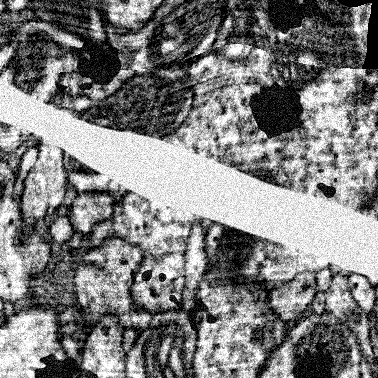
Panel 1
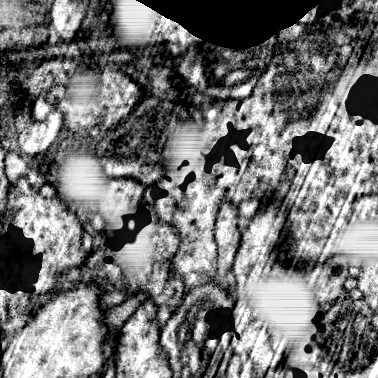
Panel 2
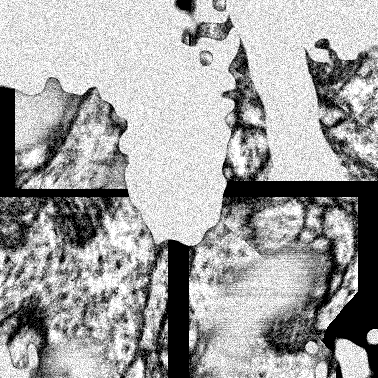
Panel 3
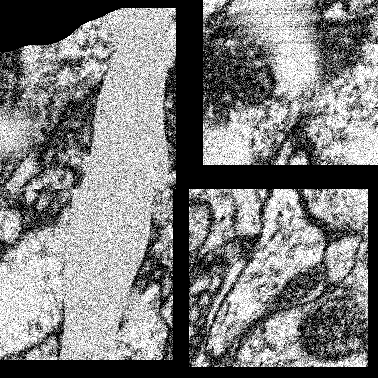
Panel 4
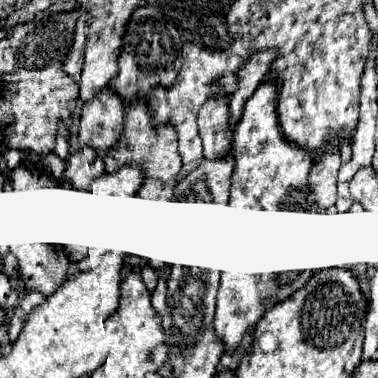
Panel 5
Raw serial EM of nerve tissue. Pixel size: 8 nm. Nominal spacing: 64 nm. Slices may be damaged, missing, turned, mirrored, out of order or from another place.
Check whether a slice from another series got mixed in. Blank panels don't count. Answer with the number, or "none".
none

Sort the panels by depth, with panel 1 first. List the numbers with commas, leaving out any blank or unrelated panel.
1, 2, 3, 4, 5

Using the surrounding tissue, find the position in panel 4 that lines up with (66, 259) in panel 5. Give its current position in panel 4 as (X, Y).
(17, 207)

